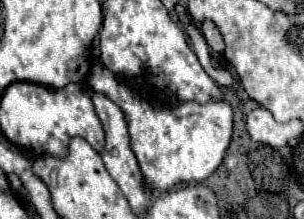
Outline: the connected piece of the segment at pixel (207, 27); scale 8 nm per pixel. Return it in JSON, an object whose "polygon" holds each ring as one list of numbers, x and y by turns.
{"polygon":[[204,20,204,22,202,22,202,34,204,34,208,46,210,46,214,52,218,52,218,54,224,52,224,42,222,42,222,36,220,36,220,32,218,32,218,28,216,28,214,22]]}

